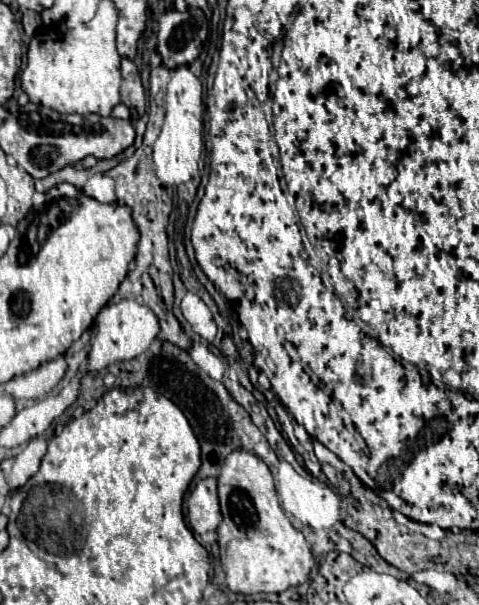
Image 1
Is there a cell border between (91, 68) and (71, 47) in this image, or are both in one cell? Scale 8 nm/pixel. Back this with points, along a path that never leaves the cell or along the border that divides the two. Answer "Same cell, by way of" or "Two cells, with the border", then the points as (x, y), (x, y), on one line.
Same cell, by way of (86, 54)

